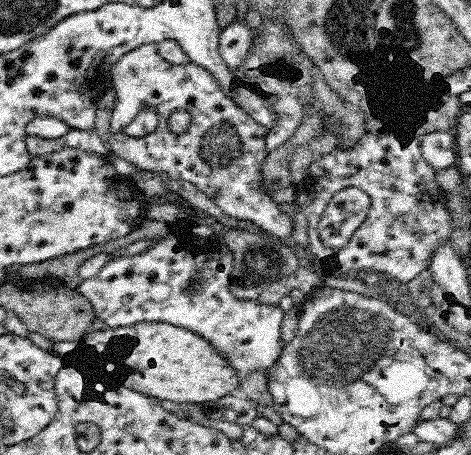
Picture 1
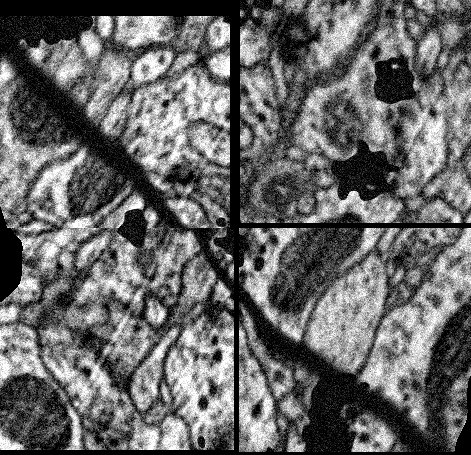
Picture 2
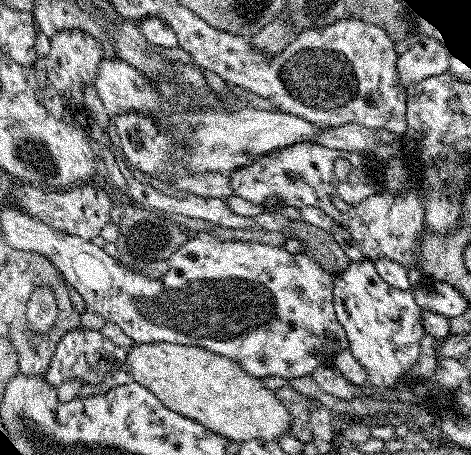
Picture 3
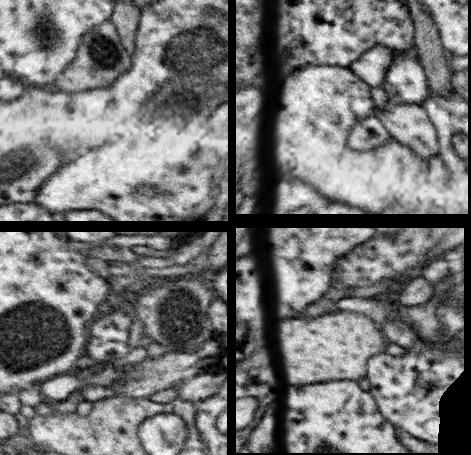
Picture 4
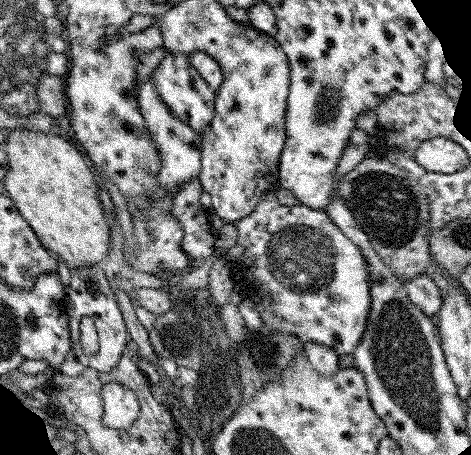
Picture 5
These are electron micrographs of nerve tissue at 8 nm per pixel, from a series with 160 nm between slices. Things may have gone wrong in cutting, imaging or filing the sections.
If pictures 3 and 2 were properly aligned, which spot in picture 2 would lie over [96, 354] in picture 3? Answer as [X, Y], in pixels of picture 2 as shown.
[406, 245]

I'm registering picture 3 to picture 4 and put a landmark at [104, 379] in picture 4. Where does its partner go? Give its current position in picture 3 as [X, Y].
[53, 229]

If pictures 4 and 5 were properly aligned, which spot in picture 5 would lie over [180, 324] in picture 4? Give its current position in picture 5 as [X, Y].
[184, 331]

